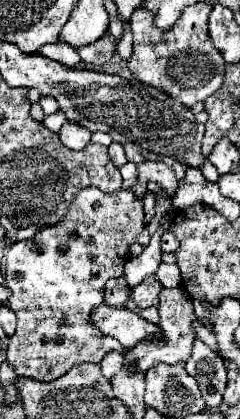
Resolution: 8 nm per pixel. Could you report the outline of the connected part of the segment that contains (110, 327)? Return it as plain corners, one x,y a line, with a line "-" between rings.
100,305
94,311
94,323
100,327
100,331
104,331
104,335
118,339
126,349
134,349
138,343
154,339
162,333
158,325
148,323
126,307
118,309

